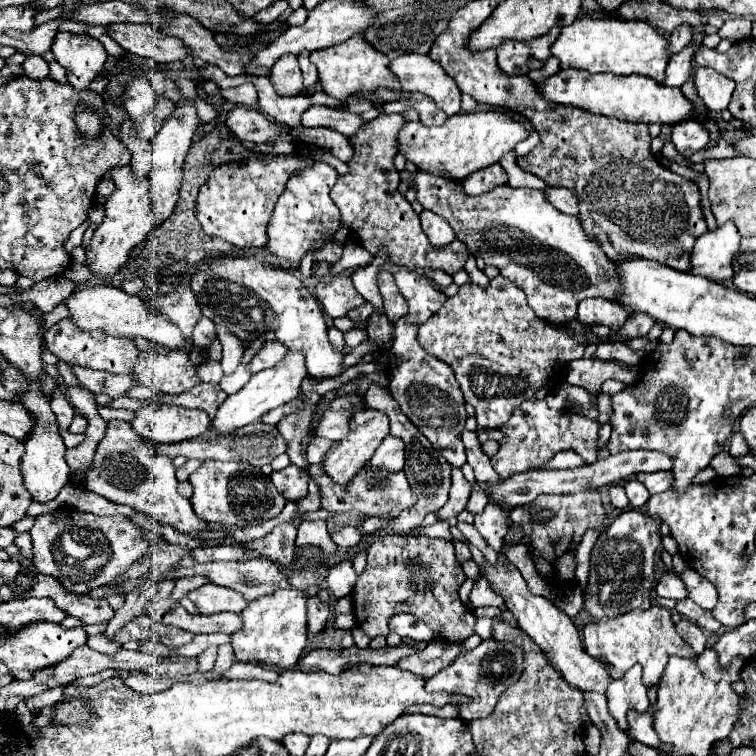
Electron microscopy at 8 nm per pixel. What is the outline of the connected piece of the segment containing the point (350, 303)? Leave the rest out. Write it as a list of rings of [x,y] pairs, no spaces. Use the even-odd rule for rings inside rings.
[[[335,276],[317,284],[315,294],[325,314],[329,314],[331,318],[347,316],[349,310],[365,304],[365,298],[355,290],[351,278],[347,276]]]

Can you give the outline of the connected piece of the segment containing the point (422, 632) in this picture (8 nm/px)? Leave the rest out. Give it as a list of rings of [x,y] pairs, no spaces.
[[[397,614],[389,622],[391,632],[397,632],[401,638],[413,638],[413,640],[431,640],[433,630],[429,630],[421,620],[417,620],[411,614]]]

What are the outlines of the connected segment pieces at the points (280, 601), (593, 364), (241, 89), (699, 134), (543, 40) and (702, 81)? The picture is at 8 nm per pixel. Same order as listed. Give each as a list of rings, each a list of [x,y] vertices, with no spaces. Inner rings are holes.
[[[305,566],[287,570],[285,576],[289,580],[287,590],[277,590],[271,596],[263,596],[253,600],[243,612],[243,626],[239,632],[231,634],[231,646],[237,662],[259,662],[265,666],[277,666],[279,670],[293,668],[299,662],[299,656],[307,644],[307,598],[301,594],[311,584],[321,584],[321,580],[329,574],[325,566]]]
[[[597,358],[571,360],[571,364],[567,364],[567,368],[565,368],[567,384],[585,388],[593,400],[601,392],[601,384],[609,378],[615,378],[625,386],[631,386],[641,378],[641,368],[639,366],[627,368],[617,362],[603,362]]]
[[[245,82],[237,88],[227,88],[227,90],[221,90],[221,96],[229,102],[233,102],[235,106],[251,106],[255,108],[257,106],[257,90],[251,82]]]
[[[689,120],[689,122],[673,126],[671,142],[675,144],[675,148],[681,156],[691,156],[693,152],[703,150],[709,144],[709,132],[705,130],[705,126],[701,122]]]
[[[553,28],[547,36],[539,36],[537,40],[527,42],[529,48],[531,48],[531,56],[537,58],[537,60],[543,60],[543,62],[545,62],[545,60],[551,56],[551,44],[557,40],[559,32],[561,32],[561,28]]]
[[[697,68],[695,90],[697,90],[697,96],[705,102],[705,106],[711,112],[721,114],[731,102],[735,82],[723,78],[723,74],[719,74],[711,68]]]

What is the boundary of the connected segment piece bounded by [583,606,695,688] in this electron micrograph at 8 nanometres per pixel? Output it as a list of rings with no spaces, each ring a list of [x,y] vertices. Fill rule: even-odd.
[[[653,606],[649,610],[635,610],[631,618],[627,612],[615,620],[599,620],[597,624],[589,622],[583,630],[583,642],[585,652],[589,656],[609,666],[609,674],[613,680],[619,680],[633,664],[641,664],[647,688],[659,684],[669,656],[675,654],[681,658],[695,660],[695,652],[691,650],[691,646],[683,642],[683,638],[677,634],[669,610],[659,606]]]

